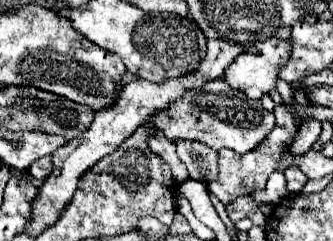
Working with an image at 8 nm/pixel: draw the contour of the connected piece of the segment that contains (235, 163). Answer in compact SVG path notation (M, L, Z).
M286 104L274 106L274 116L276 116L276 126L274 126L274 130L260 142L260 148L254 148L252 152L246 152L246 154L236 154L234 150L228 150L228 148L218 150L218 178L208 182L208 190L210 190L212 194L216 194L222 204L228 204L228 202L232 202L232 200L238 198L238 196L252 194L252 192L264 188L268 176L276 170L278 160L286 154L284 150L290 146L290 140L292 140L292 136L298 132L298 128L294 126L292 114L288 112Z

